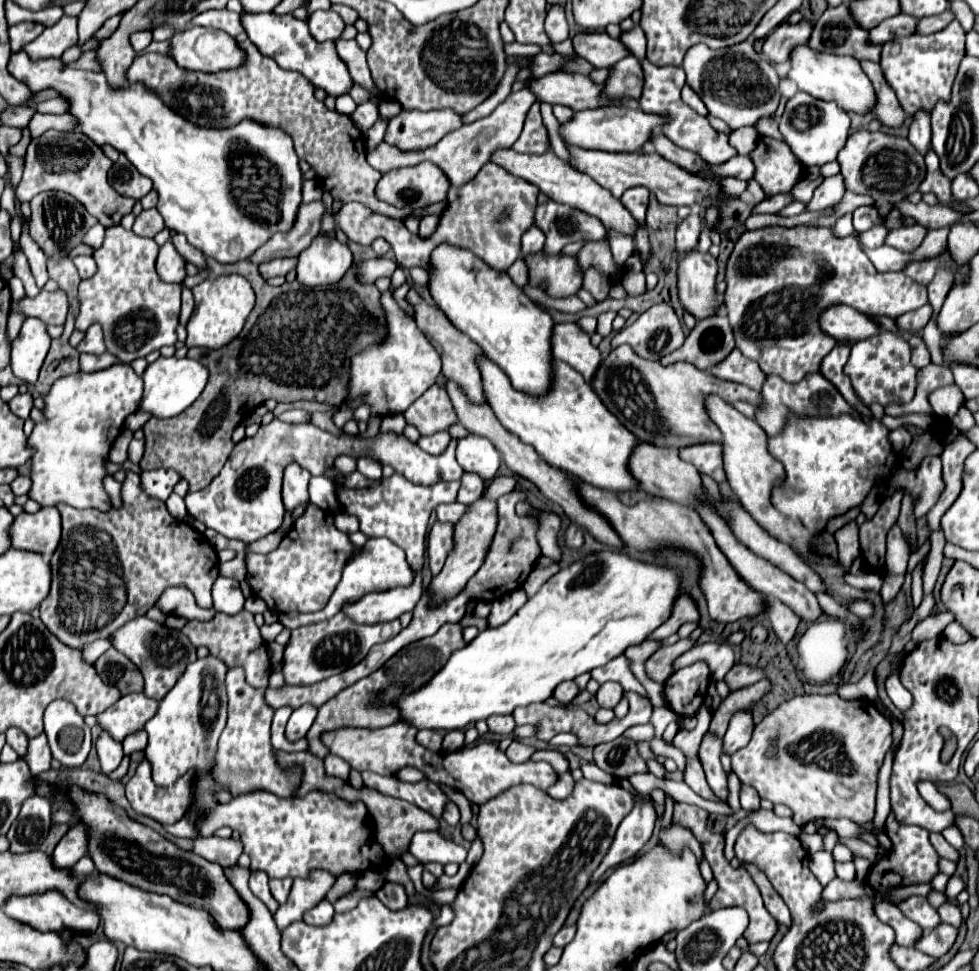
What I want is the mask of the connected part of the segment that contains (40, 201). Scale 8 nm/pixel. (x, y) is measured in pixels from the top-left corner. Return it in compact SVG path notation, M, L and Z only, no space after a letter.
M40 192L30 200L32 206L32 220L30 220L30 234L40 244L46 256L60 260L66 258L68 252L80 244L84 232L88 232L98 220L86 212L86 208L64 192Z

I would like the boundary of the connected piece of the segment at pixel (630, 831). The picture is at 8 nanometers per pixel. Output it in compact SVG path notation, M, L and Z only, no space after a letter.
M618 780L618 782L622 784L622 788L628 788L632 794L640 796L644 802L634 806L634 810L618 826L614 842L612 842L608 854L604 856L604 860L600 862L596 872L592 874L592 884L600 882L606 870L610 870L610 868L614 868L614 866L618 866L618 864L622 864L622 862L626 862L630 858L636 858L642 852L644 844L650 840L654 824L656 824L656 812L652 808L650 796L636 792L630 786L628 780Z

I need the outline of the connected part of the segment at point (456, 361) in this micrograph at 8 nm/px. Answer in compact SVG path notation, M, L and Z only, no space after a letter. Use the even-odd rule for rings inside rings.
M410 288L406 294L406 302L414 308L414 318L418 328L424 332L424 336L428 338L428 342L436 348L436 352L442 358L442 374L448 376L450 380L456 380L456 384L460 384L464 388L464 394L468 398L472 398L472 402L484 402L484 394L480 392L480 370L476 368L476 356L482 354L482 350L476 346L476 342L468 340L468 336L464 336L458 328L452 326L452 322L444 316L444 312L440 312L438 308L426 304L415 288Z

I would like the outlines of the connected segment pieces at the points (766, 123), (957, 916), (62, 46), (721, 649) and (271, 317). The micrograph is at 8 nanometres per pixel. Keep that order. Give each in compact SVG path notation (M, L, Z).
M764 118L758 122L758 132L762 136L770 136L770 138L776 138L776 140L784 140L784 136L780 134L778 130L778 122L774 118Z
M944 902L944 904L938 908L938 914L940 914L942 922L948 922L948 924L952 924L952 926L956 926L956 928L962 924L960 908L958 908L958 904L954 904L954 902Z
M62 16L54 26L46 28L42 36L26 44L24 52L36 58L60 58L66 48L77 45L76 24L76 16Z
M706 642L706 644L698 644L694 648L690 648L688 652L684 652L680 658L674 660L674 670L688 666L696 660L704 660L712 672L714 678L724 680L728 670L734 666L734 654L730 644L726 642Z
M208 258L208 268L210 268L210 272L212 272L214 276L222 276L222 274L242 274L244 278L248 278L248 282L252 284L252 288L254 288L254 292L256 292L256 304L254 304L254 310L250 312L250 316L246 318L246 326L242 328L242 332L240 332L230 344L226 344L226 346L220 348L220 350L208 350L208 348L190 348L190 350L188 350L188 358L196 358L196 360L200 358L200 362L210 370L208 386L204 388L204 392L200 394L200 398L196 400L196 404L192 404L192 408L184 410L182 414L172 416L172 418L164 418L164 420L160 420L160 418L148 420L148 424L144 426L146 452L144 452L142 460L140 460L142 470L156 470L156 466L172 468L172 470L176 470L182 478L188 480L190 492L202 490L202 488L206 488L206 486L214 480L214 476L220 474L220 470L222 470L222 466L226 464L230 452L234 450L234 442L230 440L234 428L236 428L252 410L256 410L256 408L258 408L260 404L264 404L266 400L270 400L270 398L274 398L274 400L278 400L278 402L318 400L318 402L326 402L326 404L330 404L330 406L340 406L340 404L344 404L344 398L346 398L346 380L348 380L348 372L350 372L350 358L352 358L356 352L364 350L368 344L380 342L380 340L384 338L384 332L386 332L386 328L384 328L384 312L380 312L380 290L378 290L376 286L372 286L372 284L362 284L362 282L358 280L358 274L356 274L356 268L354 268L356 264L360 264L360 260L356 260L356 262L352 264L352 268L344 274L344 278L342 278L338 284L310 288L310 286L304 286L304 284L300 284L298 280L294 280L294 282L284 282L282 286L274 288L274 286L270 286L270 284L260 276L256 264L250 262L250 260L242 260L242 262L236 262L236 264L220 264L220 262L212 260L212 258Z

